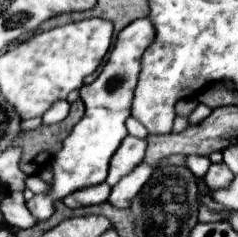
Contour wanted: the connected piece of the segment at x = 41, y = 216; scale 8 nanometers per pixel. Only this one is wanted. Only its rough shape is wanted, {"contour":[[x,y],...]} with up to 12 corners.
{"contour":[[148,18],[118,34],[108,64],[80,88],[86,114],[52,158],[50,192],[39,221],[56,200],[106,180],[128,134]]}

